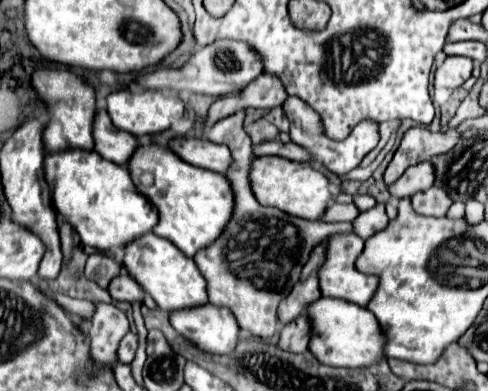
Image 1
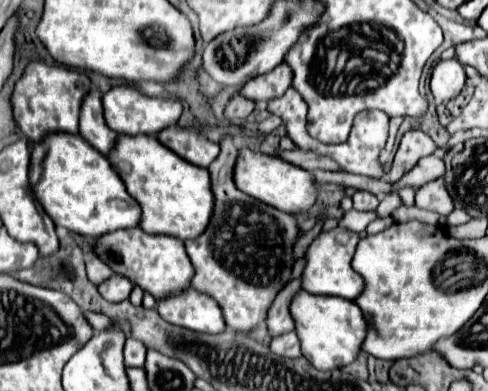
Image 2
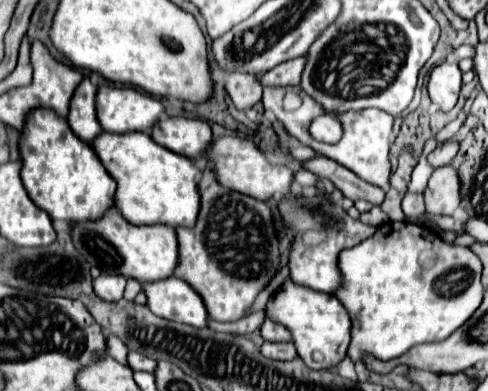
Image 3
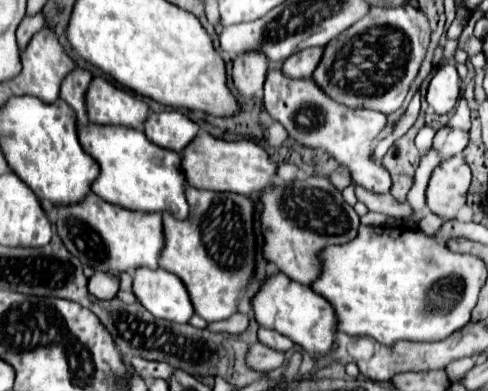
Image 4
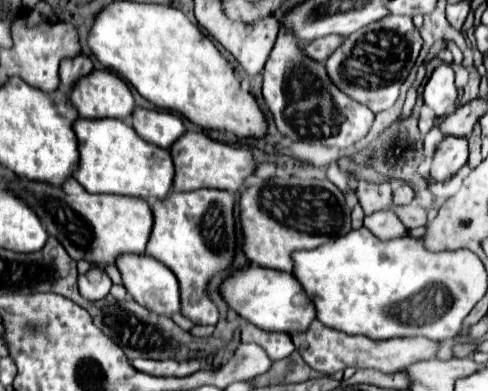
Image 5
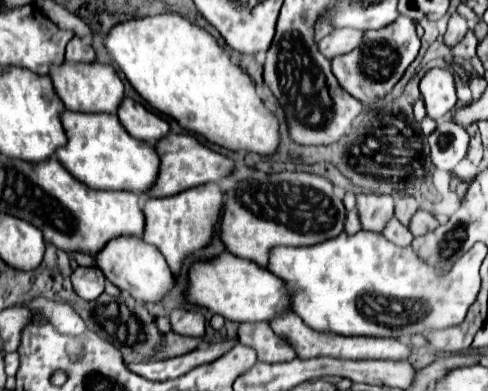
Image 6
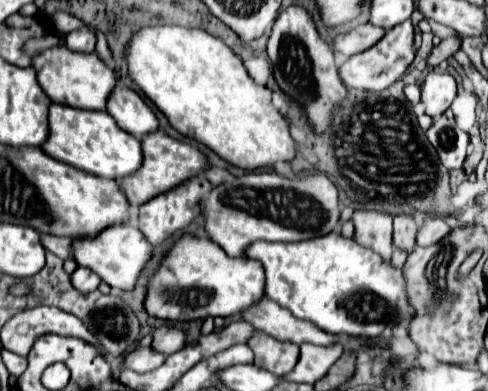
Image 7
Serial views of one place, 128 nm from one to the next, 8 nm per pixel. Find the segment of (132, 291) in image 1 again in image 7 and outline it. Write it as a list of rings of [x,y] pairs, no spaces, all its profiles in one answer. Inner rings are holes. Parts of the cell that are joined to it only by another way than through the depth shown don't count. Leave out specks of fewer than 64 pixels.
[[[78,266],[78,268],[74,270],[74,274],[72,274],[72,286],[74,286],[76,290],[80,290],[80,292],[92,292],[92,290],[98,288],[98,284],[100,284],[98,274],[94,274],[94,272],[88,270],[88,268]]]

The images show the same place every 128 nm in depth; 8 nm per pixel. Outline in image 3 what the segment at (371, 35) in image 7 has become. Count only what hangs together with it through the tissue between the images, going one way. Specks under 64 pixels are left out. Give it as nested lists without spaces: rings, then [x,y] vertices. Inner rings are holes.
[[[306,56],[278,64],[276,68],[272,68],[272,72],[266,72],[262,76],[262,84],[264,86],[296,86],[300,84],[304,64],[306,64]]]

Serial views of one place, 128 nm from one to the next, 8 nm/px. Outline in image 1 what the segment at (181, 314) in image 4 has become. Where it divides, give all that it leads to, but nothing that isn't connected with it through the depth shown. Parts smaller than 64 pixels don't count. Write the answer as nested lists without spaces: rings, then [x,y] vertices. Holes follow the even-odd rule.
[[[204,304],[192,312],[172,312],[170,324],[178,334],[212,354],[230,354],[238,342],[238,322],[228,308]]]

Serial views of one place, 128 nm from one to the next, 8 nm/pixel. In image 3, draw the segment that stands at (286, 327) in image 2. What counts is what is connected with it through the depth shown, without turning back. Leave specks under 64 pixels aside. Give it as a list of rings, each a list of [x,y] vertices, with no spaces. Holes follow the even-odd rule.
[[[264,320],[262,338],[268,340],[268,342],[290,342],[292,336],[290,336],[290,332],[284,326],[280,326],[280,324],[272,322],[272,320]]]

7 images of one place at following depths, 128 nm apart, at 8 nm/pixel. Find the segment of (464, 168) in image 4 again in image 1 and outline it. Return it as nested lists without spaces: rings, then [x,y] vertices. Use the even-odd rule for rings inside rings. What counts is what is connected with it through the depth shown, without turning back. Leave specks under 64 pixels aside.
[[[436,186],[412,196],[412,206],[422,216],[436,216],[436,218],[446,216],[450,204],[452,200],[448,198],[448,194]]]

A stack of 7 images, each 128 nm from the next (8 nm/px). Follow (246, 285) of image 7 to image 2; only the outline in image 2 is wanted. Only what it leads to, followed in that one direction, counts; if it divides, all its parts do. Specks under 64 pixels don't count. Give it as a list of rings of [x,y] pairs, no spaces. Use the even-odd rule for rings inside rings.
[[[306,290],[296,292],[290,304],[294,330],[302,344],[302,356],[320,370],[336,370],[348,366],[360,354],[360,346],[366,336],[366,320],[360,308],[338,296],[312,296]]]

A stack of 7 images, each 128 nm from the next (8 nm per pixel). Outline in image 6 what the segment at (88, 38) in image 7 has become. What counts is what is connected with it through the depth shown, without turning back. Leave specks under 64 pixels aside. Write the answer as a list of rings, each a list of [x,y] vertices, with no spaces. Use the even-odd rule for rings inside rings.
[[[74,36],[66,46],[66,62],[94,62],[94,50],[88,42]]]

